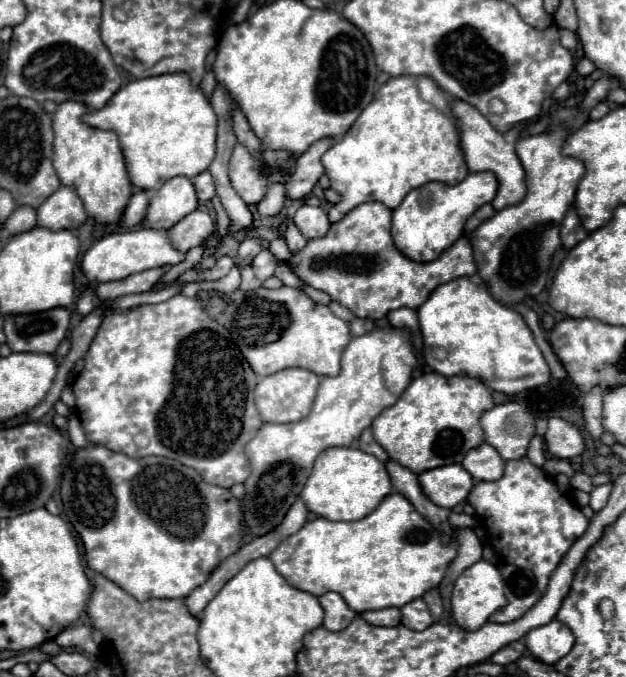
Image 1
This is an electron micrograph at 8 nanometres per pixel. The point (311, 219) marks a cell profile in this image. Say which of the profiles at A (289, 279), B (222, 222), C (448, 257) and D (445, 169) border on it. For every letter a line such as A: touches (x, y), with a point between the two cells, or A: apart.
A: apart
B: apart
C: touches (323, 236)
D: touches (327, 215)

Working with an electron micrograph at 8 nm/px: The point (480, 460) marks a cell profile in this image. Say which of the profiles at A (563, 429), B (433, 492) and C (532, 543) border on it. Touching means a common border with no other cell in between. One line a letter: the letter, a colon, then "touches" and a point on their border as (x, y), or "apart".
A: apart
B: touches (468, 472)
C: touches (494, 479)

